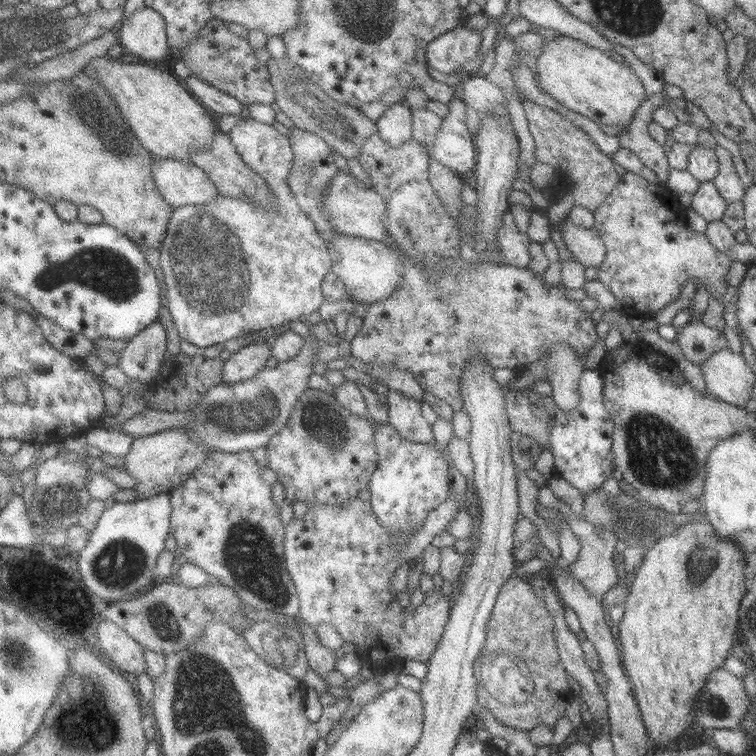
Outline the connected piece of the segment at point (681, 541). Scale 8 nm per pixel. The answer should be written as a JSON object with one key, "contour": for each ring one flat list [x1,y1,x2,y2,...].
{"contour":[[704,516,690,523,680,525,680,527,674,529,672,533,668,533,668,535,664,535,664,537,658,539,658,541,652,545,652,548,646,552,642,562,635,571,635,578,633,578,629,595,624,603,625,611,623,619,616,626,617,632,615,634,619,642,623,666,625,665,624,673,633,685,635,700,641,711,645,728,648,730,648,733,650,733,650,737,653,738,654,745,658,749,660,747,662,749,664,745,669,745,669,743,671,744,671,741,678,739,678,737,692,725,696,719,692,709,695,709,697,695,705,688,708,676,711,675,715,668,724,665,726,658,728,658,728,655,730,655,733,650,734,642,738,637,740,605,749,588,746,575,744,575,746,560,746,553,740,551,740,545,736,545,732,539,722,539,722,537,716,533,716,529,714,529,712,523]]}

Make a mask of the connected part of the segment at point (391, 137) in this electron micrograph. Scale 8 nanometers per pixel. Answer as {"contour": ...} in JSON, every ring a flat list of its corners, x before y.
{"contour":[[402,101,390,105,390,109,378,119,379,130,388,144,404,145,413,138,413,116,411,108]]}

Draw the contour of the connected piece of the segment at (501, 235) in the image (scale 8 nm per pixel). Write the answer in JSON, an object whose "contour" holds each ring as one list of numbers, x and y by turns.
{"contour":[[510,213,504,215,501,228,495,233,499,248,503,252,503,265,528,268,531,262,529,254,530,240,526,234,521,234,513,222]]}

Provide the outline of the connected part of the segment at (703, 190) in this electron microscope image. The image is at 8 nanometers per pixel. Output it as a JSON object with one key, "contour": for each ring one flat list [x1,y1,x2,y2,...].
{"contour":[[712,181,701,184,689,207,708,221,721,220,728,209,727,201,718,193]]}

